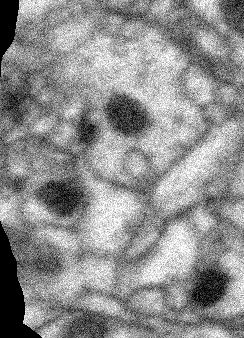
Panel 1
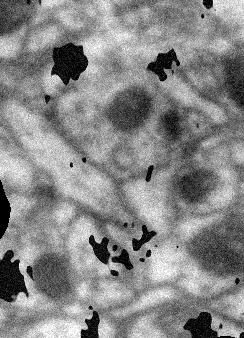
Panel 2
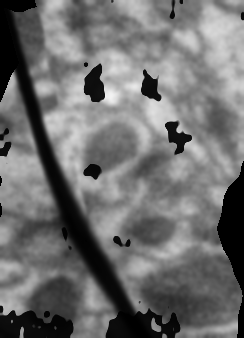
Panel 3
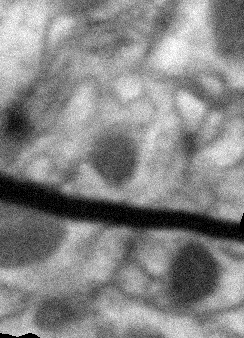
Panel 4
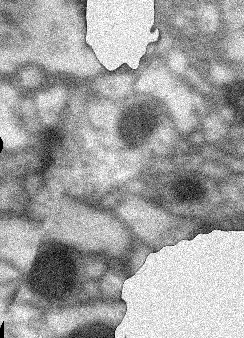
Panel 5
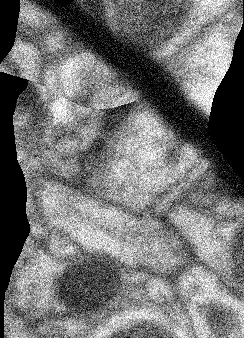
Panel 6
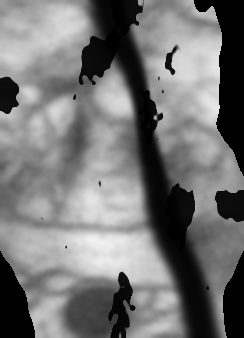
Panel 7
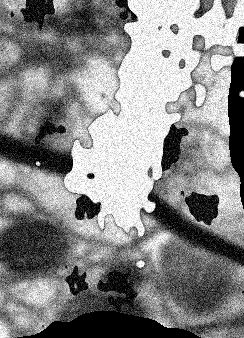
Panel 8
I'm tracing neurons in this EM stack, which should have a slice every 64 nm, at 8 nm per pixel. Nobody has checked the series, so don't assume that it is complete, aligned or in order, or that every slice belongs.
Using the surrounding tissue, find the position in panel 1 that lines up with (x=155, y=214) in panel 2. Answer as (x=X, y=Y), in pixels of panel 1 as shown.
(x=106, y=224)

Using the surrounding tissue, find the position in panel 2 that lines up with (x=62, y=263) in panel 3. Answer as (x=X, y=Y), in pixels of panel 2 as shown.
(x=50, y=235)

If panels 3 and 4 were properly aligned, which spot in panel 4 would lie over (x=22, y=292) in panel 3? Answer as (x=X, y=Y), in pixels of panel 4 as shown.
(x=224, y=262)

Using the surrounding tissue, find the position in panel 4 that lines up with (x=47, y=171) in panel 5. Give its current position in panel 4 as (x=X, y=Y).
(x=187, y=183)

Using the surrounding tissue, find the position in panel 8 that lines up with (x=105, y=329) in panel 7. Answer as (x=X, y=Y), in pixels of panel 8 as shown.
(x=39, y=266)

